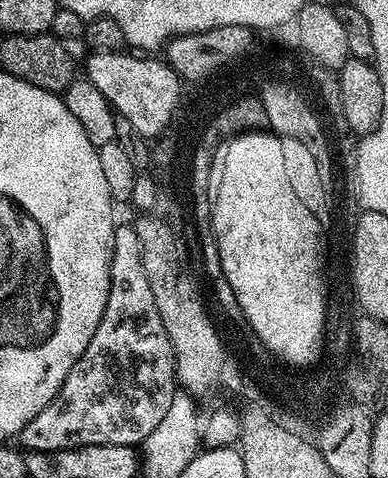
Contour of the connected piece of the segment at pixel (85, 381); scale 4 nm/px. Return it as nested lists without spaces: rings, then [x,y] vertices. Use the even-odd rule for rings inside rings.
[[[117,226],[112,242],[110,289],[102,321],[98,321],[98,329],[94,337],[90,337],[86,353],[78,357],[66,381],[62,381],[62,389],[58,389],[54,401],[50,401],[50,405],[46,405],[46,409],[42,409],[42,413],[38,413],[34,421],[20,430],[19,446],[25,452],[50,452],[86,445],[136,447],[143,444],[150,433],[154,433],[154,428],[158,426],[158,421],[162,421],[166,409],[170,409],[170,401],[174,401],[176,394],[176,358],[172,352],[170,337],[166,337],[166,325],[162,325],[162,317],[158,317],[158,305],[154,305],[154,293],[150,289],[150,280],[146,277],[146,268],[142,265],[142,244],[138,242],[135,226]]]

